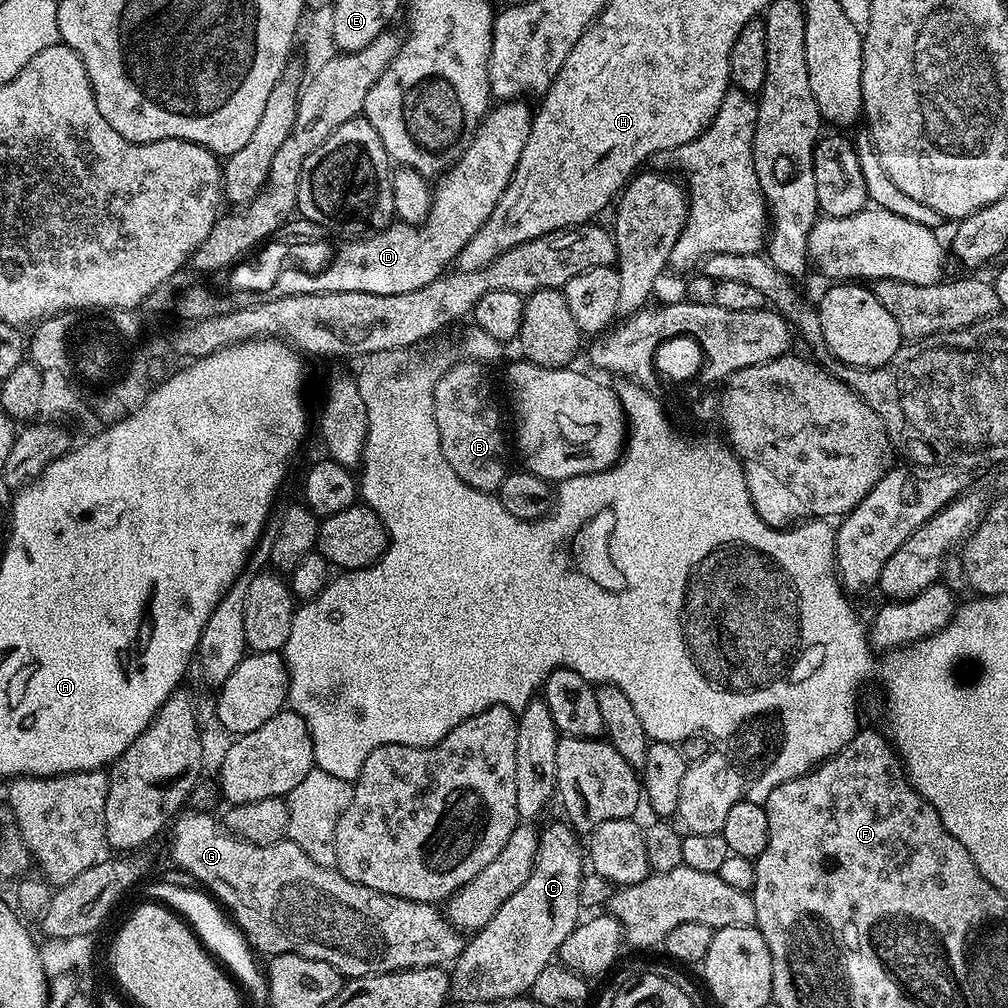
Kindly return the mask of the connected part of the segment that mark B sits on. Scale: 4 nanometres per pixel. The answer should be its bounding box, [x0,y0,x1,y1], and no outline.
[434,358,510,494]

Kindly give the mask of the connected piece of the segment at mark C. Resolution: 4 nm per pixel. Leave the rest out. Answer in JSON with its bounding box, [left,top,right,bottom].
[450,822,586,1005]

